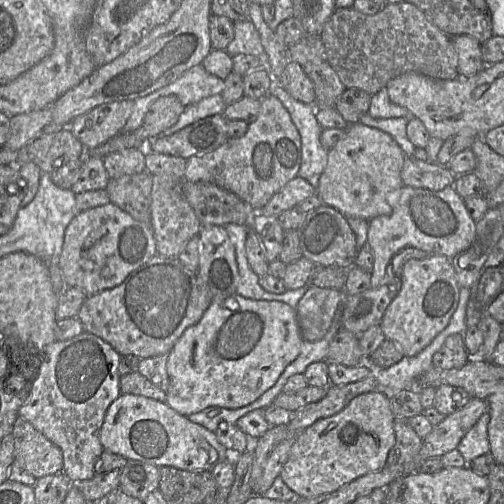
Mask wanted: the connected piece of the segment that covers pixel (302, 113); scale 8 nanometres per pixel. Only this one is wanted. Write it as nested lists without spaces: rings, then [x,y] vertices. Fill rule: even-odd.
[[[272,82],[268,95],[277,97],[288,110],[301,136],[301,166],[298,176],[307,180],[317,191],[322,172],[327,165],[328,150],[320,142],[323,130],[316,118],[314,105],[292,98],[277,82]]]

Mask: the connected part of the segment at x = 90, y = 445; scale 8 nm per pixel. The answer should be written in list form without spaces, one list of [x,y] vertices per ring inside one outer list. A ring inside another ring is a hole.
[[[83,331],[69,340],[55,340],[43,349],[35,379],[19,416],[30,422],[63,453],[63,473],[73,483],[91,479],[99,471],[104,448],[100,431],[106,412],[120,394],[121,355],[108,342]]]

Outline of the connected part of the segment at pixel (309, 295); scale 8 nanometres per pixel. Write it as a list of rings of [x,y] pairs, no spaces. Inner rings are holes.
[[[309,285],[296,307],[303,340],[316,342],[328,332],[340,305],[345,308],[348,294],[342,290]]]

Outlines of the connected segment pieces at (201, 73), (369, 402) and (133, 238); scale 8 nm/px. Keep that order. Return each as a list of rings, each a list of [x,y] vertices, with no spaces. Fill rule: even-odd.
[[[199,64],[184,72],[177,80],[158,90],[158,100],[161,97],[174,95],[185,106],[195,104],[202,99],[221,94],[224,90],[224,80],[208,73]]]
[[[376,389],[356,396],[338,414],[318,420],[295,436],[279,477],[298,497],[313,498],[382,470],[395,444],[394,419],[390,394]]]
[[[111,202],[79,213],[70,221],[58,265],[67,286],[81,289],[86,296],[96,295],[120,285],[132,272],[157,254],[157,245],[151,224],[135,220]]]

